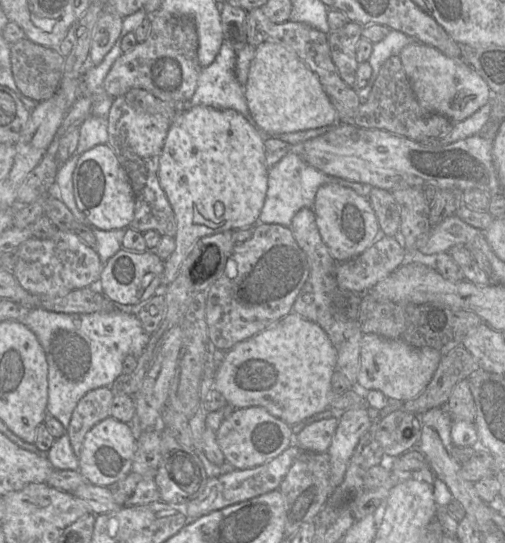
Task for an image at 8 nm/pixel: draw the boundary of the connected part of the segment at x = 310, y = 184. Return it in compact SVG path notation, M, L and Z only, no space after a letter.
M289 152L269 169L266 198L258 218L258 223L280 224L285 227L290 227L293 216L300 209L313 208L316 192L324 184L338 184L351 188L358 194L366 196L366 186L324 174L309 165L299 154Z

